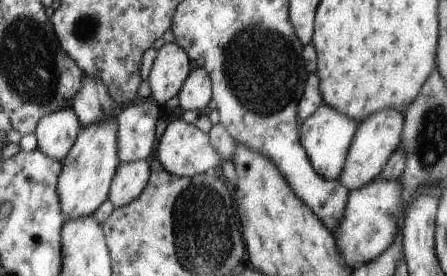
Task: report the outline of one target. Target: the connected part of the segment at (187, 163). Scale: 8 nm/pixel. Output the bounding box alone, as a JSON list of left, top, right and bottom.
[155,119,221,178]

